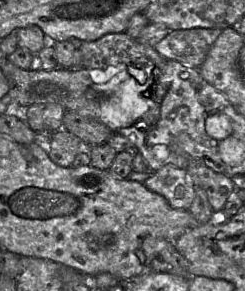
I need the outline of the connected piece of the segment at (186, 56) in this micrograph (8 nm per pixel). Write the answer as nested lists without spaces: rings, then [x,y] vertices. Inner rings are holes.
[[[220,28],[173,30],[154,48],[167,60],[175,60],[185,66],[199,69],[222,30]]]

